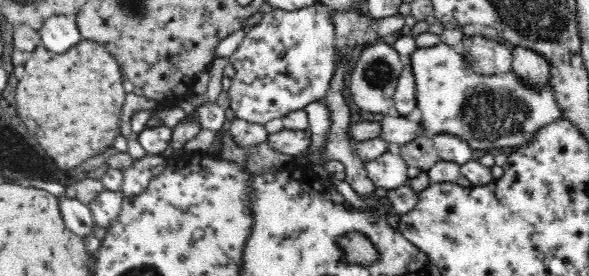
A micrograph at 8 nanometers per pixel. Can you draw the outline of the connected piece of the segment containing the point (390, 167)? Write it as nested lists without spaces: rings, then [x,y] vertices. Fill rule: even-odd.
[[[386,152],[365,164],[367,176],[376,184],[376,187],[392,190],[408,185],[407,163],[398,154]]]

